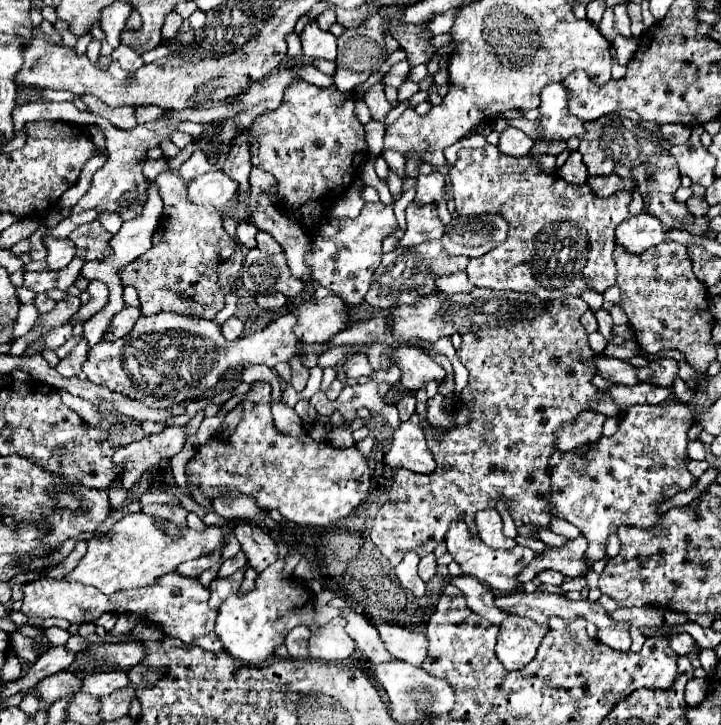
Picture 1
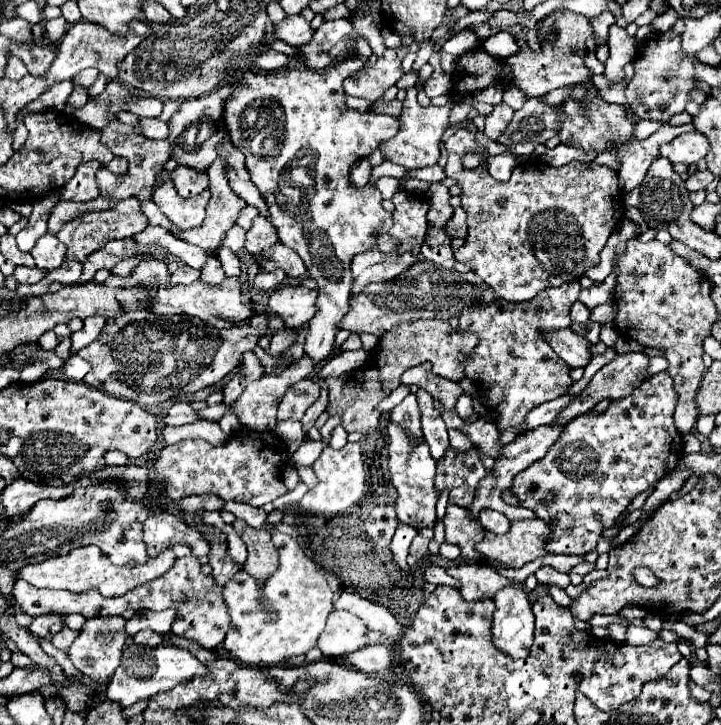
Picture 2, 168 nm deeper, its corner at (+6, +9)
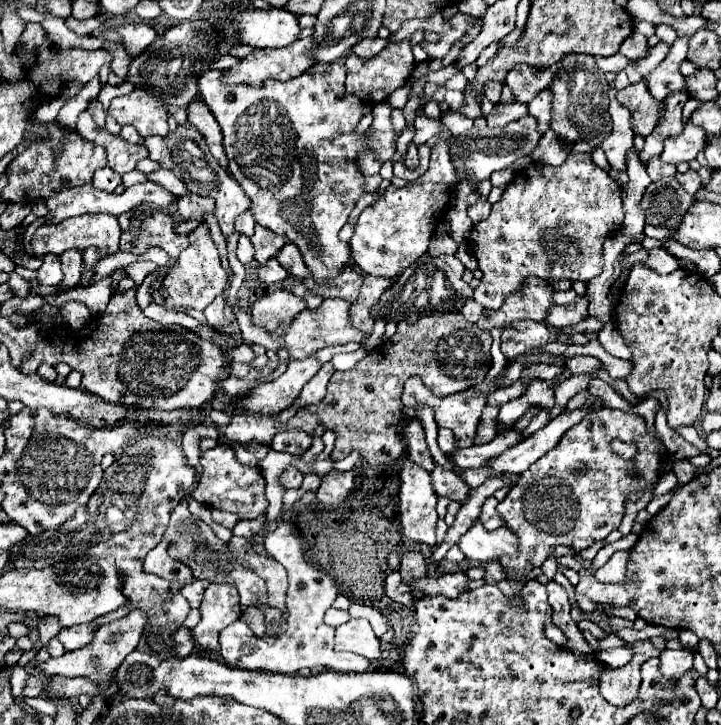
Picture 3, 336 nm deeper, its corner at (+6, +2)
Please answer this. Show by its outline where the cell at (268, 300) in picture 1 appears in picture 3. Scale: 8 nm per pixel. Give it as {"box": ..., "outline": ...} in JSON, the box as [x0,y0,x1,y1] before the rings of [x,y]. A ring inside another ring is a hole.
{"box":[258,258,288,284],"outline":[[[270,258],[264,266],[258,268],[258,278],[266,284],[274,284],[274,282],[282,282],[288,276],[288,272],[280,266],[280,262],[276,258]]]}

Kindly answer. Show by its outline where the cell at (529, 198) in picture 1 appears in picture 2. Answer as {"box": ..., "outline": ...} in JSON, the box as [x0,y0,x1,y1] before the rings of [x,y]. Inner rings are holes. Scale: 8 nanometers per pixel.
{"box":[444,129,624,303],"outline":[[[458,129],[452,137],[446,139],[446,149],[448,163],[444,173],[446,177],[452,177],[462,189],[460,199],[464,211],[468,213],[468,237],[466,243],[454,251],[454,257],[472,273],[476,273],[486,285],[490,285],[500,299],[512,303],[528,301],[542,289],[580,279],[588,267],[600,263],[600,251],[606,245],[606,239],[624,217],[622,191],[618,187],[618,175],[614,169],[578,161],[572,161],[564,167],[550,167],[546,163],[528,163],[524,167],[524,163],[520,163],[514,167],[514,173],[508,181],[496,181],[486,167],[490,153],[478,143],[472,131]],[[466,153],[480,153],[482,163],[474,169],[464,167],[462,157]]]}

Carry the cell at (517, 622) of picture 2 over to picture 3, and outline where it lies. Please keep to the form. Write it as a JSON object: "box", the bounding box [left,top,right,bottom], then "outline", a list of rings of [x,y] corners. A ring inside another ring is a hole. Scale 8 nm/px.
{"box":[498,406,664,582],"outline":[[[604,406],[586,416],[586,420],[574,424],[556,448],[520,474],[518,484],[512,486],[508,496],[498,504],[498,514],[502,514],[504,526],[518,536],[518,556],[504,556],[500,560],[512,574],[510,580],[514,582],[532,568],[542,566],[558,544],[580,552],[594,542],[604,540],[620,526],[628,494],[658,482],[656,468],[662,466],[664,454],[664,444],[646,432],[642,416]],[[614,438],[636,442],[638,454],[632,460],[616,456],[610,450]],[[630,468],[638,468],[638,476],[630,476]]]}

